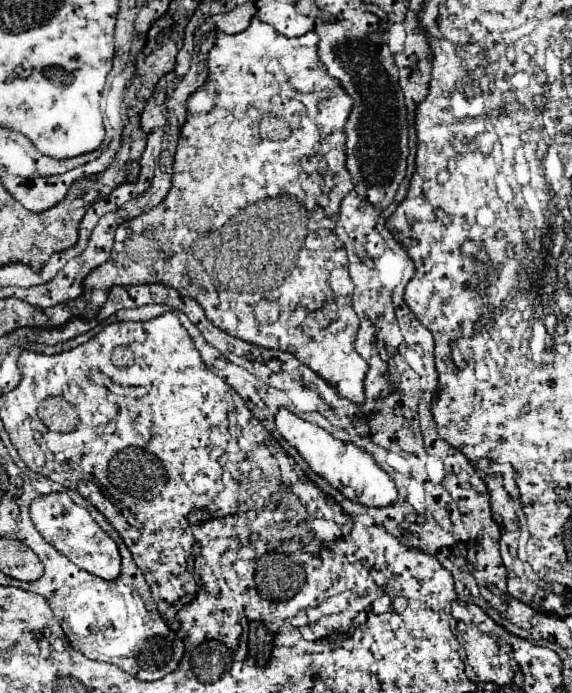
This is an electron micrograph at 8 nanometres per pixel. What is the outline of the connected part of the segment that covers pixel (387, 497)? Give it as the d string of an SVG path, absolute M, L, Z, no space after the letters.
M281 407L275 415L275 427L277 431L293 445L303 459L309 463L309 467L325 477L333 487L337 487L345 497L355 499L359 503L365 503L369 507L385 507L391 505L397 499L397 489L393 479L387 471L383 471L375 457L367 453L363 447L357 447L355 443L345 443L341 439L335 439L331 433L327 433L323 427L301 419L299 415L291 413L289 409Z

